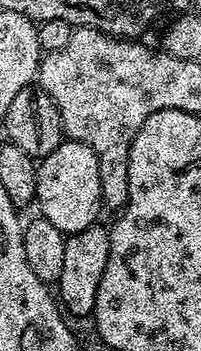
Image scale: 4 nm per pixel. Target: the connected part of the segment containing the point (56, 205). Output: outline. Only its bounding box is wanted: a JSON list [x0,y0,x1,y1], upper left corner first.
[35,141,102,236]

